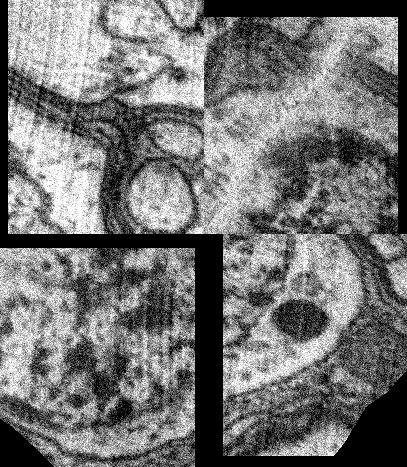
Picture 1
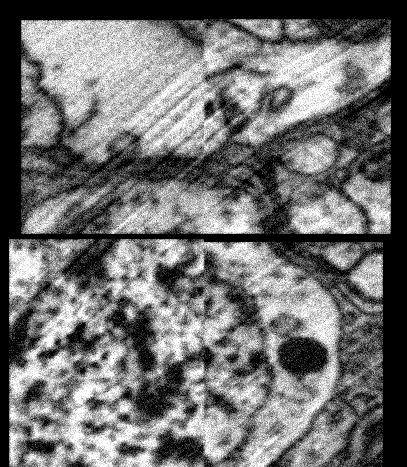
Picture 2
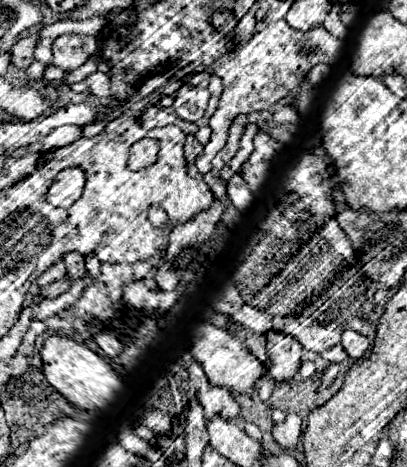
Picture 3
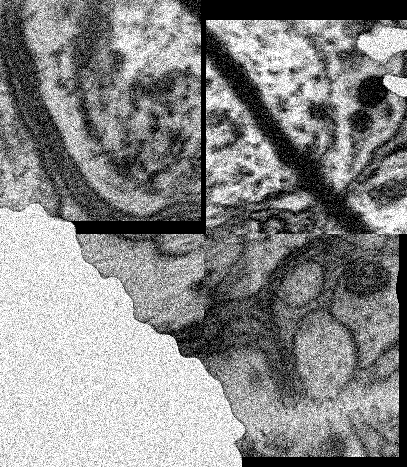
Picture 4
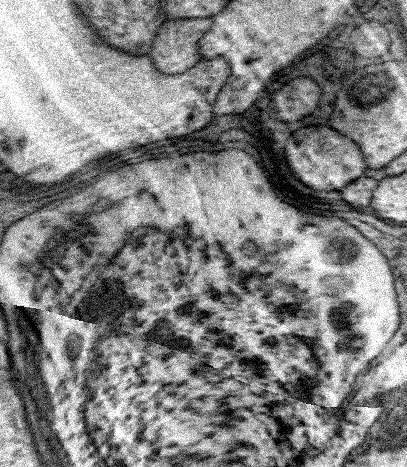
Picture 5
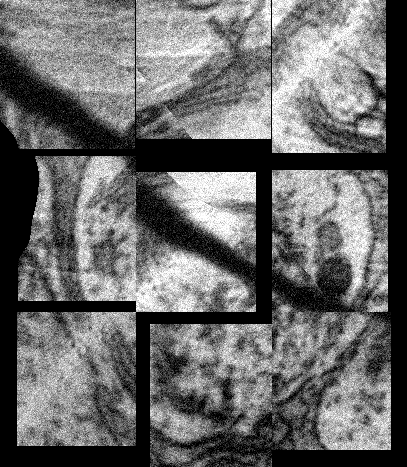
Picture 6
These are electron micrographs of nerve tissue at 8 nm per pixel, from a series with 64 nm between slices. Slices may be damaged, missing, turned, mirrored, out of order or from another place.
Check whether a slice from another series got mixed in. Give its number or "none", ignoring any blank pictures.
3

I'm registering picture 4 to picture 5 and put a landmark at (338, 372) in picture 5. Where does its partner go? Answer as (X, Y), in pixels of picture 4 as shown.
(345, 149)

